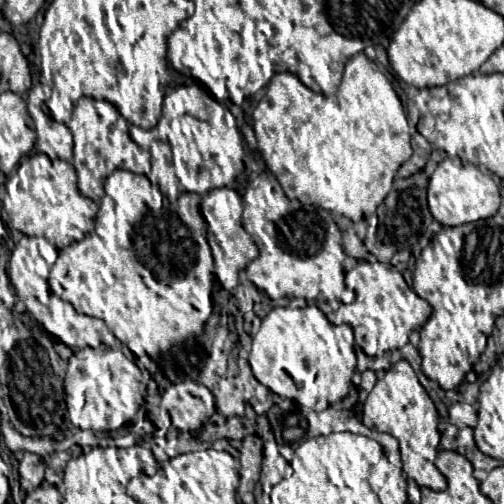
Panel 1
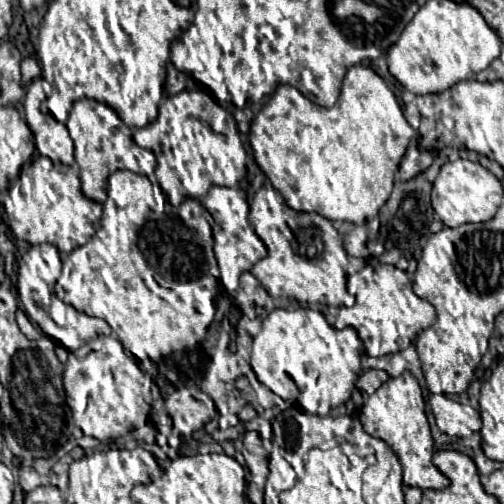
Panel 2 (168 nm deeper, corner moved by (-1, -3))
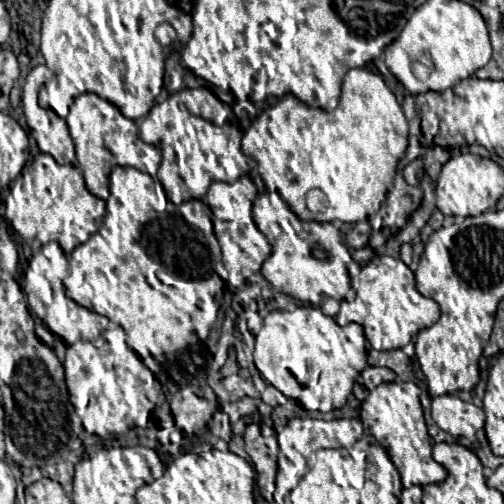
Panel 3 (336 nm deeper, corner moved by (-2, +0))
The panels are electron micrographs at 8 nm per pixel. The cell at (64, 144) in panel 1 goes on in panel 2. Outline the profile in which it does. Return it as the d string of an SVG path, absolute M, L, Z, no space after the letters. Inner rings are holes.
M34 79L24 97L26 123L30 125L36 141L36 149L40 155L46 156L54 164L74 163L74 141L68 135L64 123L58 122L51 114L42 113L40 105L46 99L42 89L42 79Z

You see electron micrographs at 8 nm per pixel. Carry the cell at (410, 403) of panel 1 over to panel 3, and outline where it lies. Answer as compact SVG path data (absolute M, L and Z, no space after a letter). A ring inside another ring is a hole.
M413 382L379 384L363 400L359 418L365 432L373 436L387 450L391 462L401 472L403 488L409 488L415 484L425 486L425 484L441 482L447 477L443 466L433 462L427 424L423 420L423 410L419 404L419 388Z

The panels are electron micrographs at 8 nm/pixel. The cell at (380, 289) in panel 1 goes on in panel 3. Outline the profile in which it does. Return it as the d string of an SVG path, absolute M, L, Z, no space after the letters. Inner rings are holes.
M375 256L367 266L361 268L359 288L353 302L325 298L321 303L321 311L337 320L339 326L349 322L357 322L365 328L365 336L375 350L393 350L403 348L415 340L417 332L433 326L439 320L439 306L435 300L425 298L415 288L415 276L403 260L393 256ZM332 306L340 306L336 316L332 316Z

